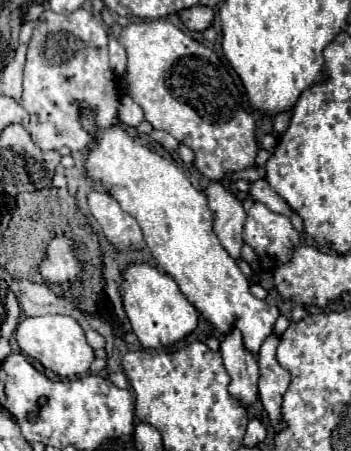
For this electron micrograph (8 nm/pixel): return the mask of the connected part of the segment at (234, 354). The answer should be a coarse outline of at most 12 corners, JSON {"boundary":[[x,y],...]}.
{"boundary":[[238,330],[220,354],[232,378],[228,392],[244,408],[258,400],[258,362]]}

